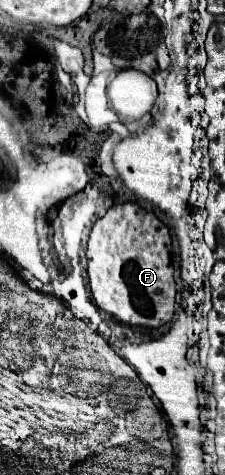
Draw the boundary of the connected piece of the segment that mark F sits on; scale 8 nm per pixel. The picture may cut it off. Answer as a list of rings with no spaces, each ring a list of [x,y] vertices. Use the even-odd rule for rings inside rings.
[[[137,203],[113,205],[101,219],[95,221],[87,245],[87,273],[93,299],[99,309],[111,313],[125,325],[161,327],[174,316],[175,281],[171,262],[171,235],[153,213],[141,209]]]

